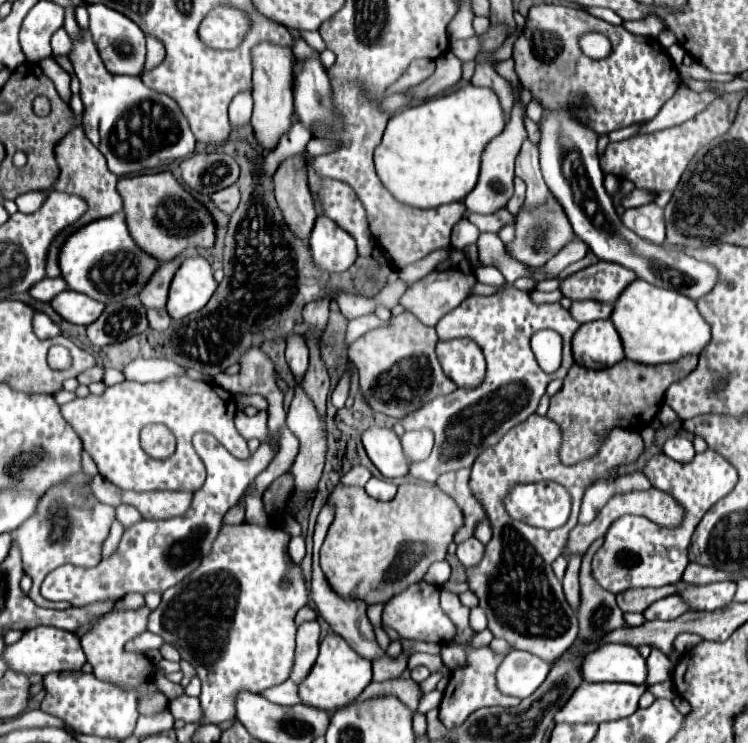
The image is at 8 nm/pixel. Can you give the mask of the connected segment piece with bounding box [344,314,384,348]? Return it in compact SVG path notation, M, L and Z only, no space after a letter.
M374 314L356 318L356 320L350 320L350 322L348 322L348 330L346 330L346 338L344 338L346 348L348 348L358 336L366 334L368 330L372 330L372 328L376 328L376 326L384 326L384 322L382 322L378 316L374 316Z

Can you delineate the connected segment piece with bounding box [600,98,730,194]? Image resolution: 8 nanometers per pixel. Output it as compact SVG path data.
M716 98L704 112L700 112L698 116L680 126L672 126L656 134L636 134L622 142L610 142L604 154L600 156L600 166L604 174L614 174L618 178L632 180L636 188L644 188L654 194L662 190L674 190L692 156L710 140L724 134L728 128L730 128L728 104L722 98Z

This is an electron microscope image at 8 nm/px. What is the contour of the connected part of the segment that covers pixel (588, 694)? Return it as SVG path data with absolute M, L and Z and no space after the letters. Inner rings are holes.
M608 682L608 684L588 684L580 686L580 690L574 690L574 696L568 700L558 710L558 722L568 722L568 724L578 724L578 722L608 722L608 720L620 720L636 712L638 708L638 698L646 686L636 686L636 684L620 684L620 682Z

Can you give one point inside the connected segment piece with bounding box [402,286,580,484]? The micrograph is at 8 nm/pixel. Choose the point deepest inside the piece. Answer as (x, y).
(464, 423)

